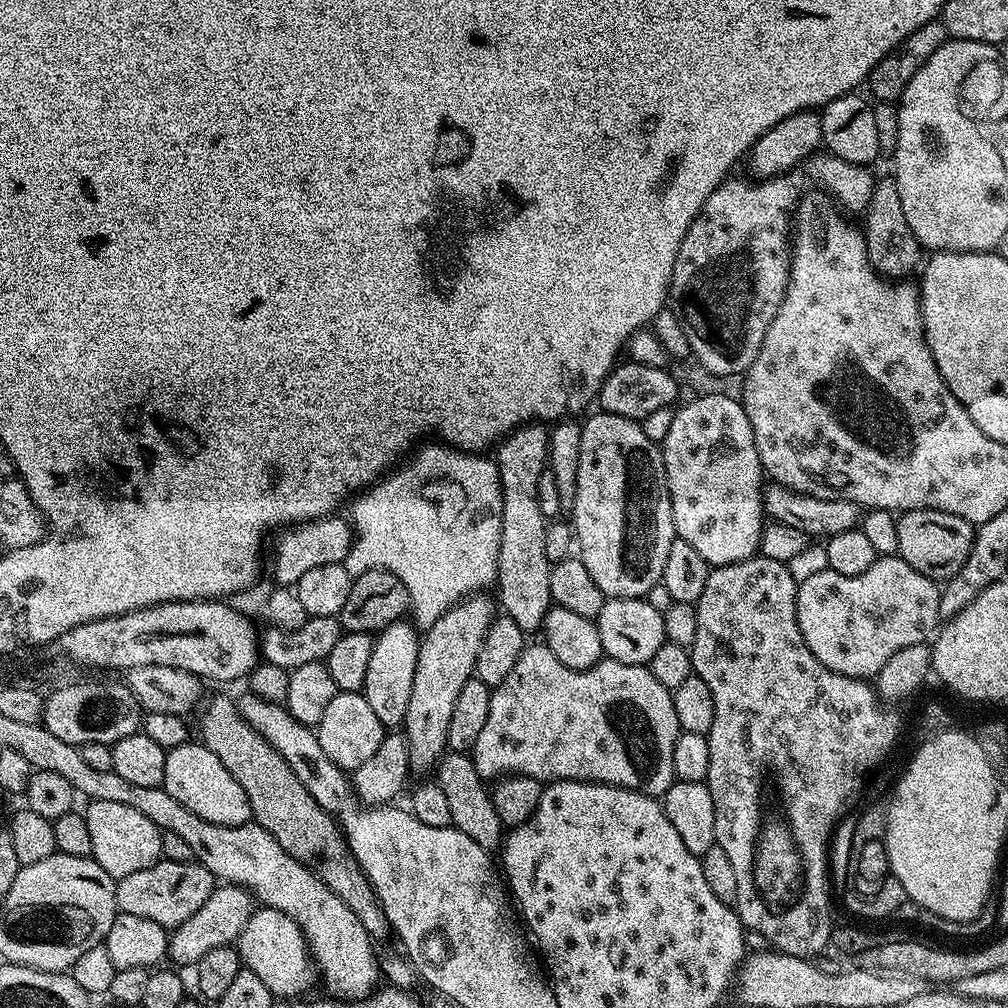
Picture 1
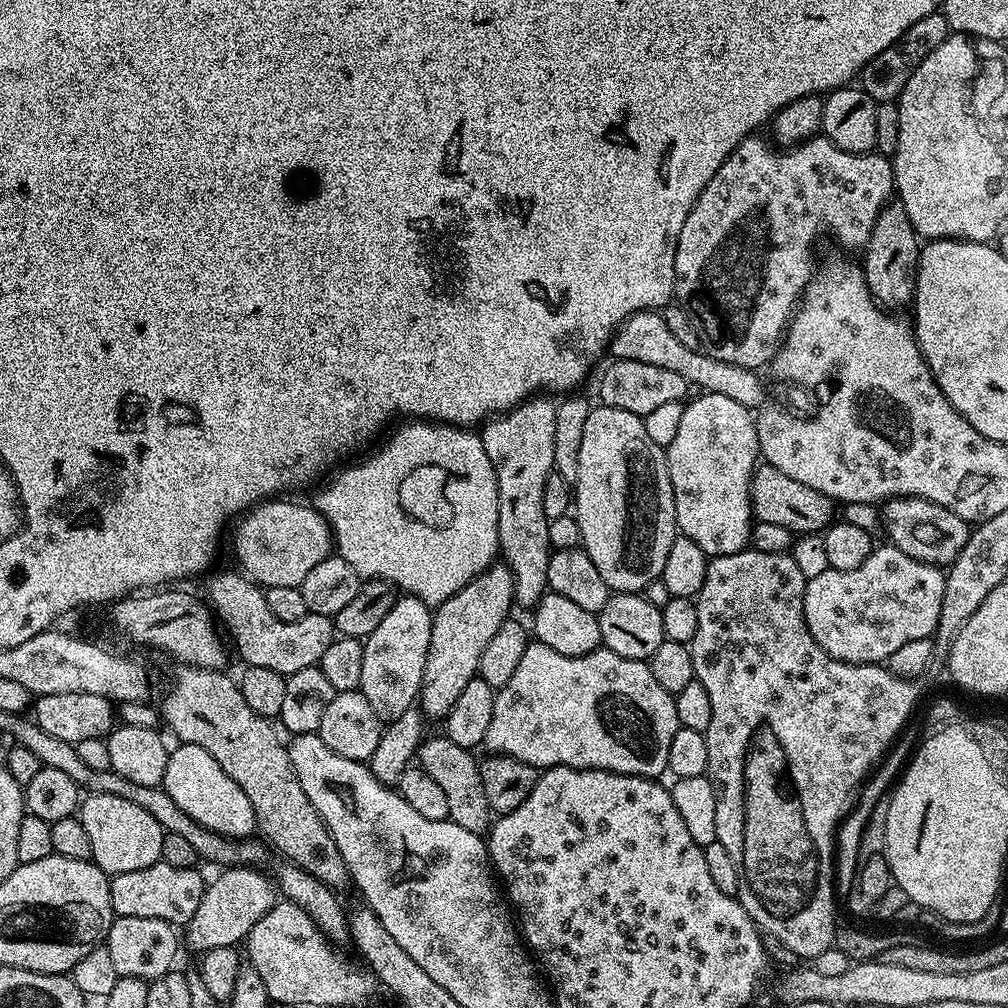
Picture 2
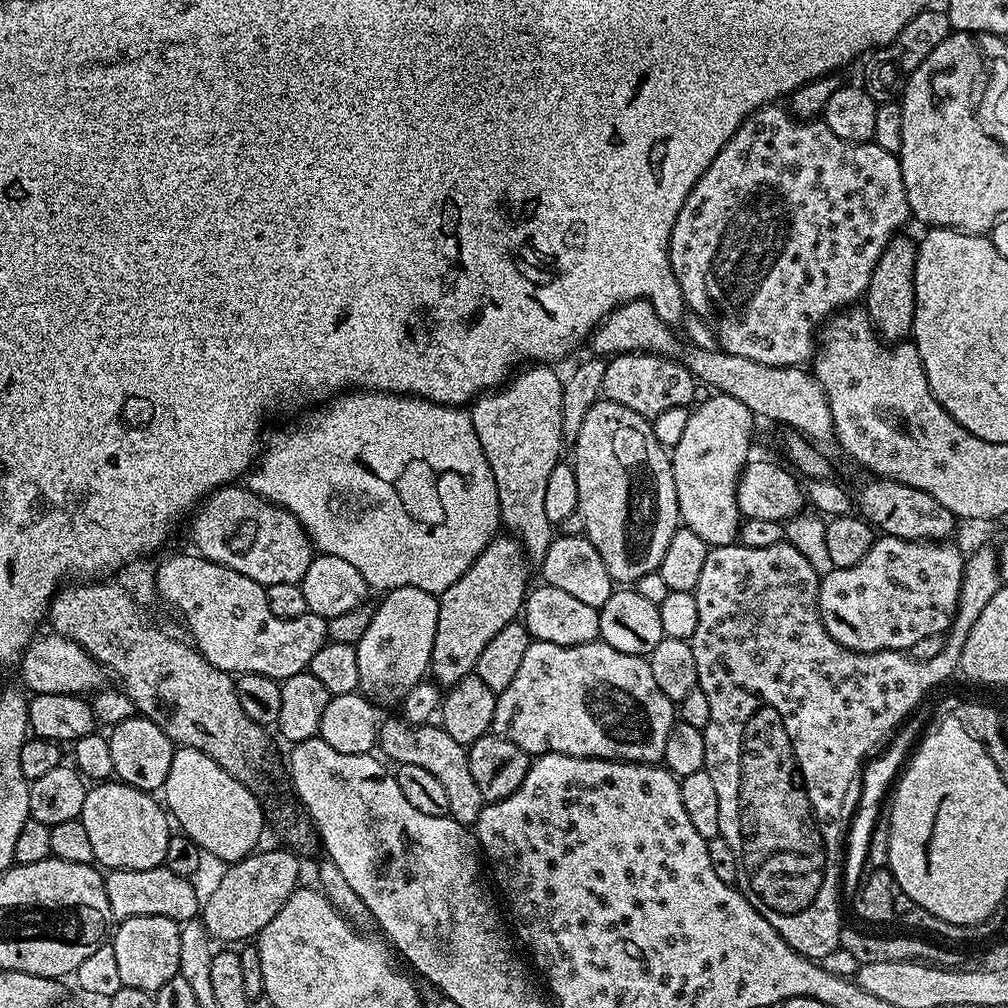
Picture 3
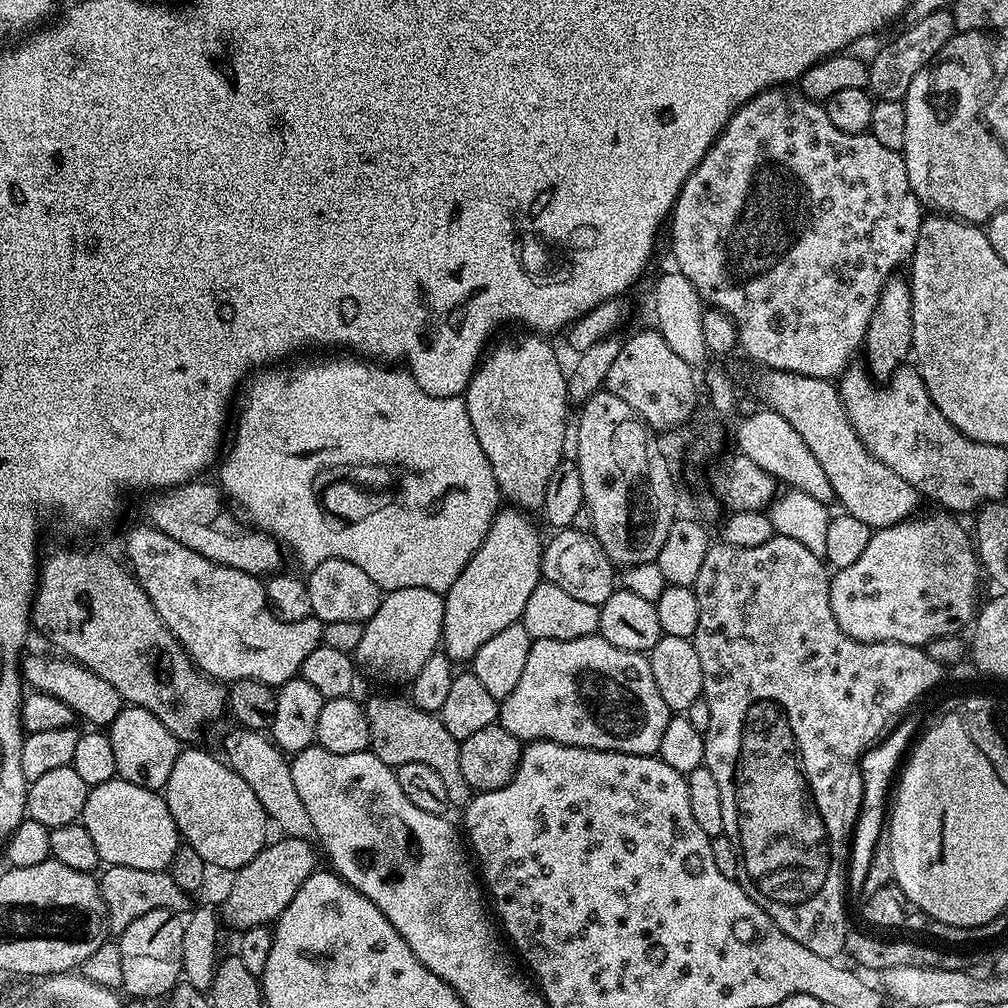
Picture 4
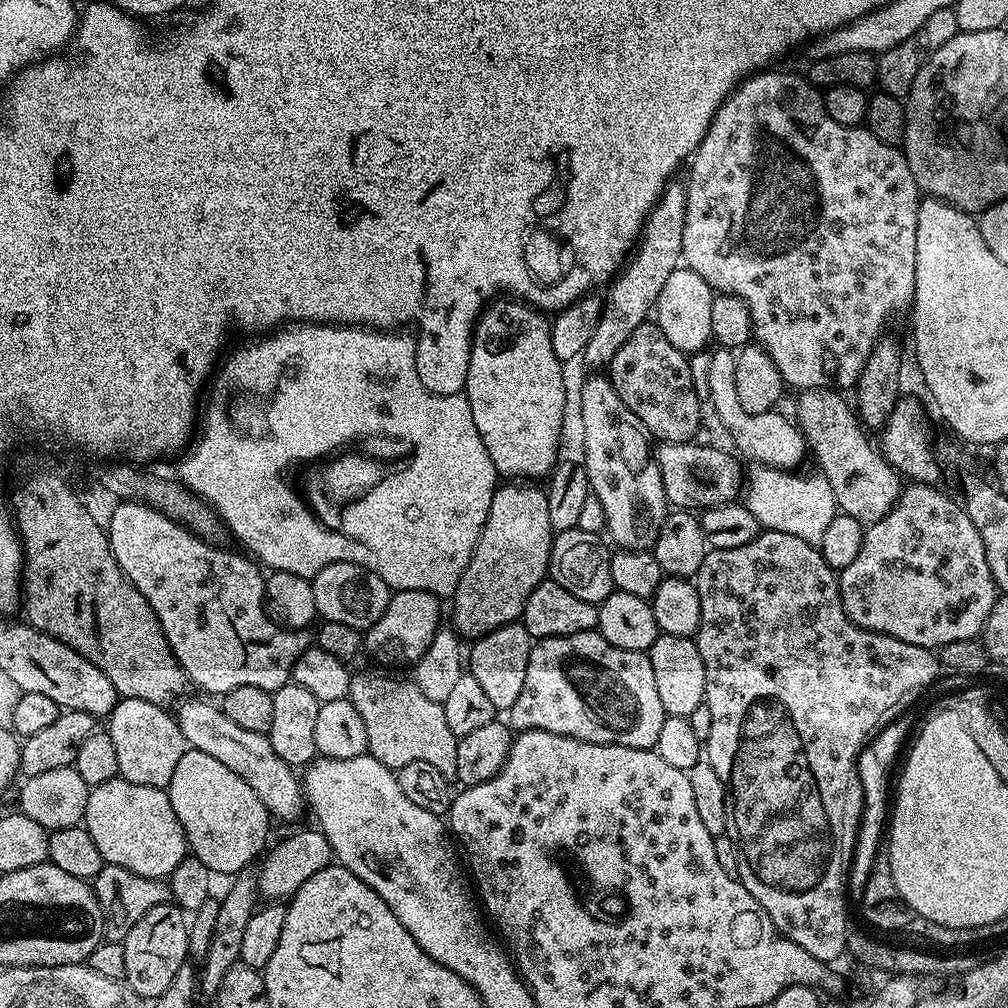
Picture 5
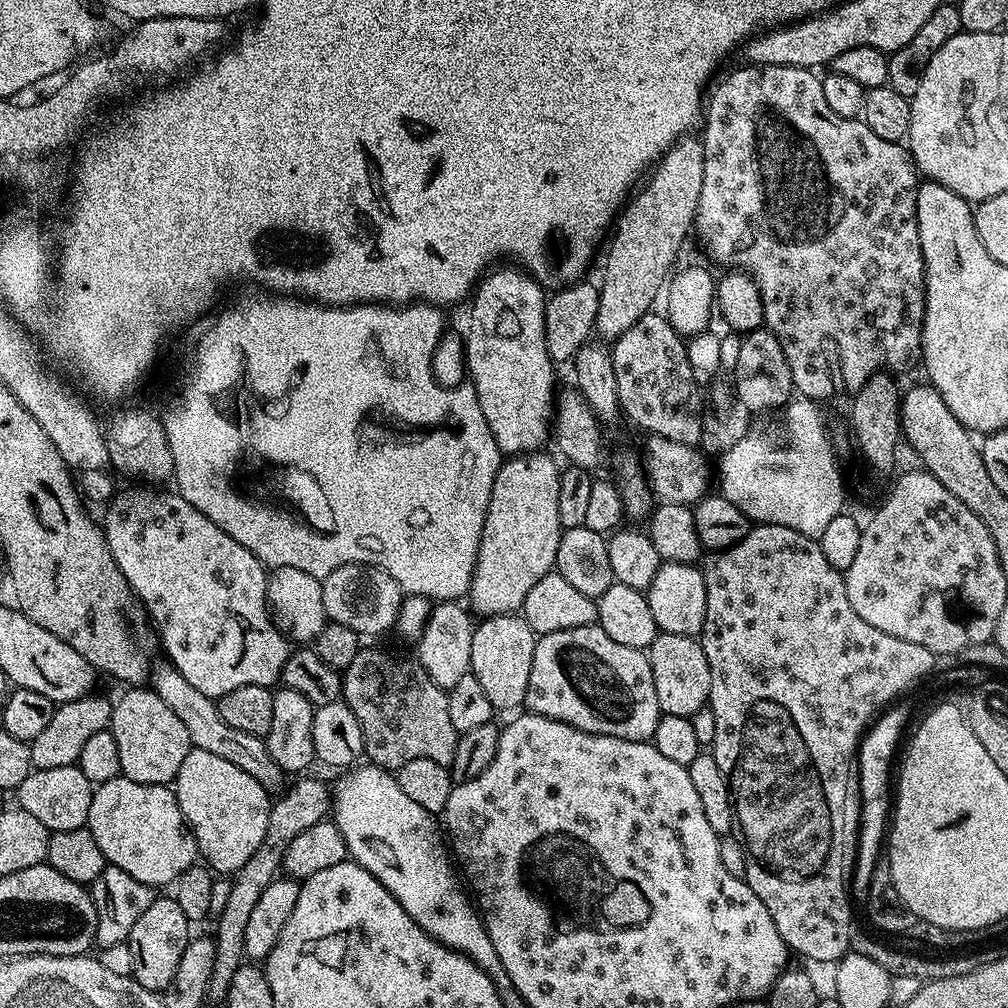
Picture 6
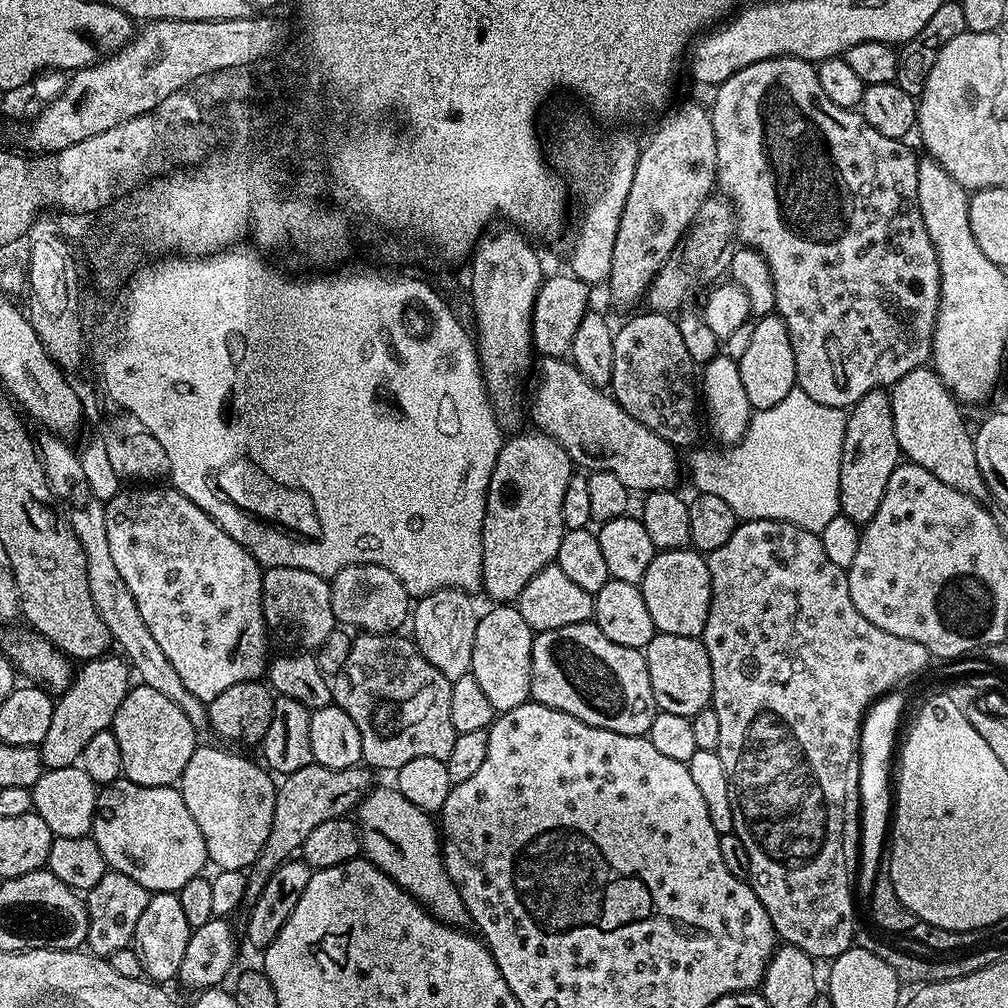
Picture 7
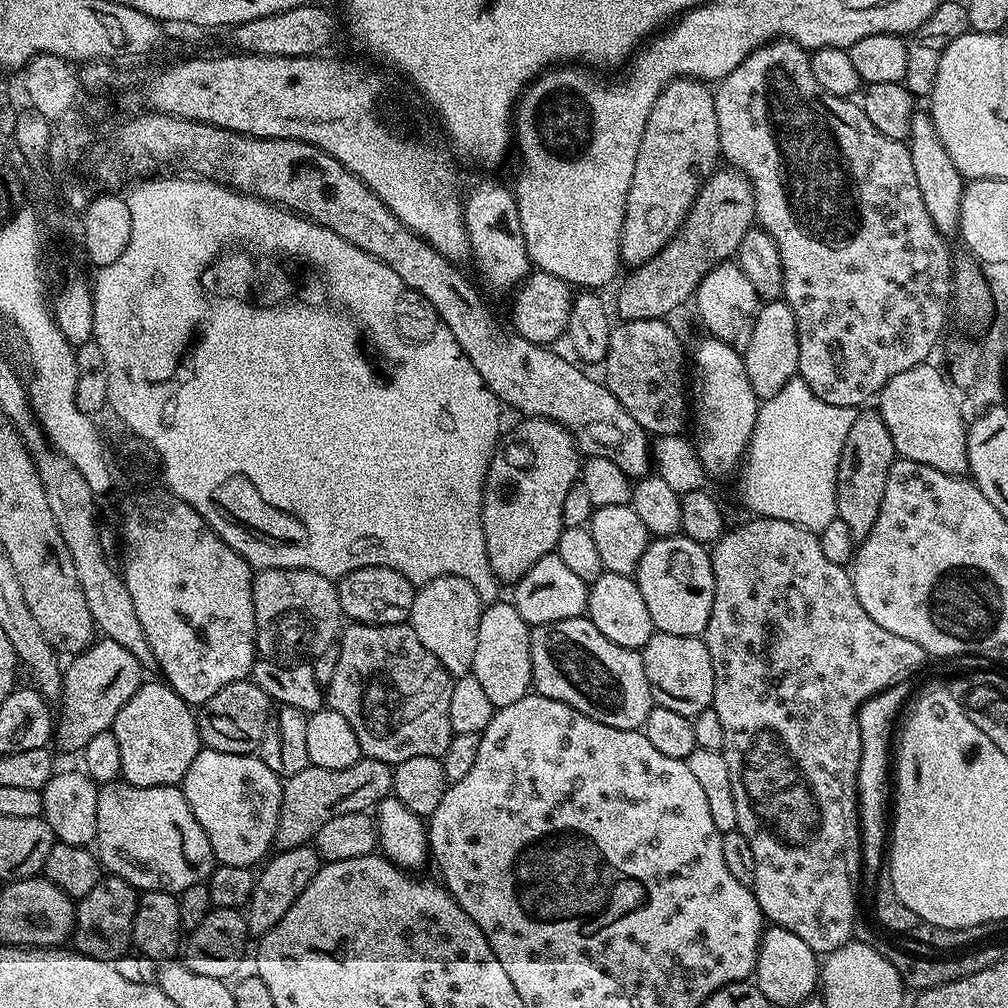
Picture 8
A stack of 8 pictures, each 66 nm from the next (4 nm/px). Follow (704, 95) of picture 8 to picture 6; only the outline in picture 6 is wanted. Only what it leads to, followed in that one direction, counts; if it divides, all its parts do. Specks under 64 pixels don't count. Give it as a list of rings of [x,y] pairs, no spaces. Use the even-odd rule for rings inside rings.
[[[689,134],[677,140],[668,153],[656,161],[650,175],[643,181],[642,186],[635,189],[634,195],[627,201],[615,223],[614,233],[610,238],[612,245],[609,246],[608,257],[604,260],[604,277],[598,280],[600,297],[594,332],[601,341],[615,342],[619,336],[626,334],[626,330],[630,330],[630,326],[634,326],[634,322],[638,322],[638,318],[649,315],[653,311],[652,303],[659,296],[661,299],[677,267],[676,259],[684,248],[684,239],[688,232],[690,236],[696,222],[698,194],[702,194],[704,145],[694,137],[695,135]]]

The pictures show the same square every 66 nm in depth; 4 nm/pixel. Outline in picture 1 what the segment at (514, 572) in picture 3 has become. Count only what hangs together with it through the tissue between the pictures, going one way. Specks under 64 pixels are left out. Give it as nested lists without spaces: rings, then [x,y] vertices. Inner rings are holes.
[[[477,594],[446,610],[446,614],[420,636],[414,690],[410,690],[410,706],[402,725],[408,739],[408,766],[413,773],[431,773],[448,748],[448,727],[454,715],[454,702],[458,702],[464,683],[473,679],[478,650],[482,650],[486,630],[497,615],[497,601],[493,597],[491,600],[488,594]]]

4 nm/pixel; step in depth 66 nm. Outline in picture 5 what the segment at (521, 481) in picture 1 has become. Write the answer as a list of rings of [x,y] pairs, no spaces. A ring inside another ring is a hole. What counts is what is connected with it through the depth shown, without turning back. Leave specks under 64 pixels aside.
[[[496,298],[480,313],[480,319],[472,330],[472,349],[470,350],[470,366],[466,370],[466,382],[463,395],[470,402],[470,414],[474,414],[474,424],[478,426],[478,434],[482,438],[482,444],[486,446],[486,452],[490,454],[490,462],[494,462],[497,473],[504,478],[523,478],[532,482],[541,476],[547,477],[558,463],[556,455],[560,452],[560,431],[564,428],[564,407],[568,404],[568,388],[564,385],[565,365],[554,354],[554,342],[552,341],[552,329],[550,320],[541,309],[525,304],[519,298]]]

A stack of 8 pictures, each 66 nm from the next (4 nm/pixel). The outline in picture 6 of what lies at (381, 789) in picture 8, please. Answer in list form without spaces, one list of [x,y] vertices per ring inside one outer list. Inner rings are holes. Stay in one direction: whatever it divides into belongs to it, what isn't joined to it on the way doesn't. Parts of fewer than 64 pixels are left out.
[[[308,775],[299,777],[279,799],[273,801],[270,818],[267,819],[266,835],[258,850],[250,856],[249,861],[231,877],[230,895],[221,914],[215,919],[216,932],[214,931],[215,956],[213,973],[210,974],[209,985],[204,994],[207,1005],[225,1003],[227,1001],[230,981],[244,962],[246,925],[259,895],[266,890],[266,886],[277,879],[283,865],[285,852],[294,838],[314,826],[318,821],[325,819],[331,811],[331,791],[318,778]]]

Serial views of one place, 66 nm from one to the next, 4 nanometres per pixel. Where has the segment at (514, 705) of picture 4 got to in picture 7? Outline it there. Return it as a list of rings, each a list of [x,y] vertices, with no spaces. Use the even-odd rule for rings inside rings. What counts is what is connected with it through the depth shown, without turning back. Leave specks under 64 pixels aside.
[[[589,622],[535,633],[532,641],[531,699],[542,706],[550,706],[554,710],[574,714],[574,718],[582,718],[582,722],[590,726],[614,730],[618,734],[645,735],[650,730],[650,722],[658,711],[654,702],[654,690],[650,686],[650,674],[644,676],[644,672],[628,672],[624,664],[646,664],[646,658],[643,652],[636,656],[641,649],[618,646],[618,642],[610,642],[606,634],[596,636],[598,628],[597,624]],[[580,632],[592,632],[592,636],[584,636],[584,640],[580,640]],[[556,640],[580,640],[584,648],[592,644],[592,648],[600,648],[600,652],[608,648],[608,656],[604,656],[604,660],[608,660],[612,668],[596,668],[596,688],[588,688],[588,708],[580,704],[580,696],[576,696],[576,692],[572,692],[572,688],[564,684],[564,676],[560,676],[560,672],[556,672],[556,664],[552,664],[552,644],[556,644]]]

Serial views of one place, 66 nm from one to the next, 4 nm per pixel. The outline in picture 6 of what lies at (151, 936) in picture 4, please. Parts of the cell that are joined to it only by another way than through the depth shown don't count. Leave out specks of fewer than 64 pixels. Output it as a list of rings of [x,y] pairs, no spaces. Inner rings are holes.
[[[166,894],[157,895],[154,902],[150,902],[142,918],[134,922],[134,930],[130,930],[126,943],[130,946],[130,954],[134,954],[134,970],[131,977],[137,980],[146,990],[163,993],[170,986],[174,978],[174,970],[178,970],[178,962],[182,958],[182,950],[186,950],[190,939],[190,921],[186,914]]]

